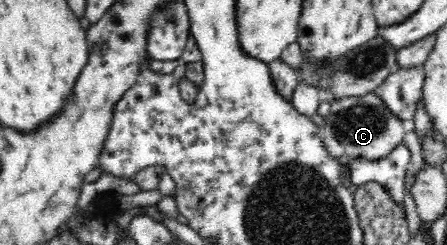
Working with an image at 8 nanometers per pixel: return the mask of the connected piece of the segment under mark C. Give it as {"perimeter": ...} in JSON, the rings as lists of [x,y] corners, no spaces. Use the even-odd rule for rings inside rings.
{"perimeter":[[[374,92],[360,97],[335,100],[331,105],[330,114],[325,117],[322,130],[322,138],[330,154],[345,162],[349,162],[349,159],[365,161],[382,159],[405,135],[403,122],[392,116],[384,102]]]}

